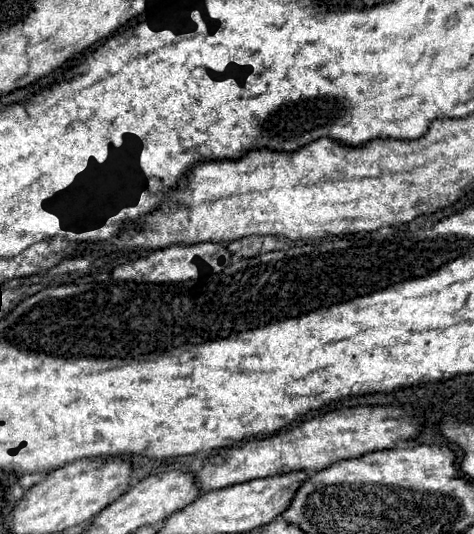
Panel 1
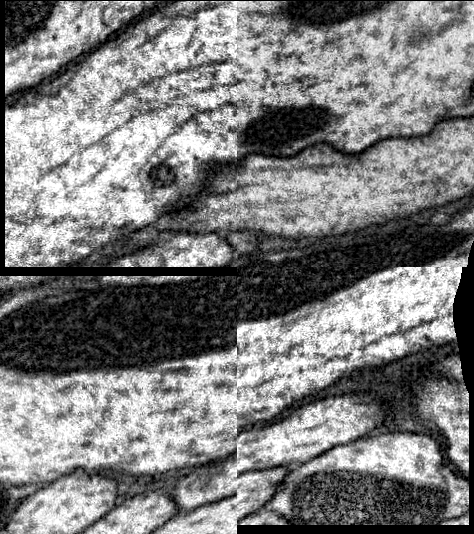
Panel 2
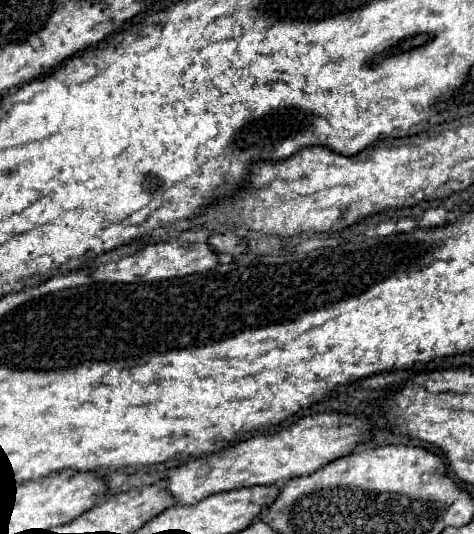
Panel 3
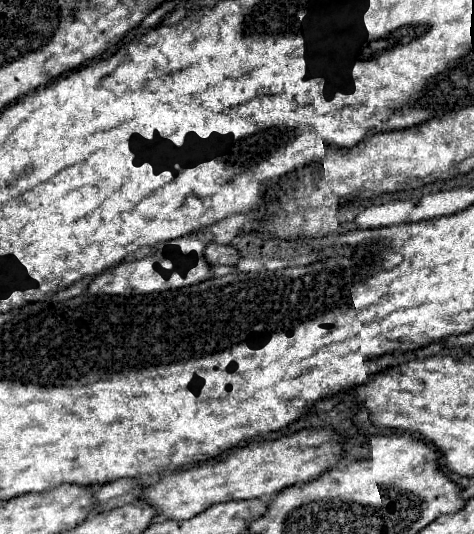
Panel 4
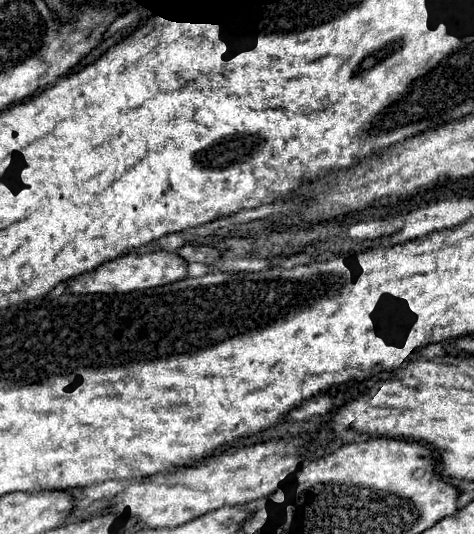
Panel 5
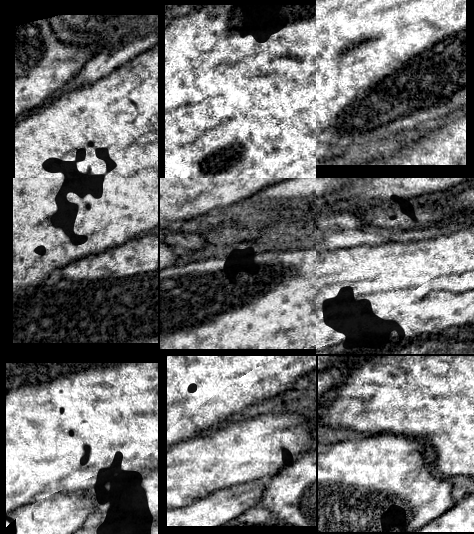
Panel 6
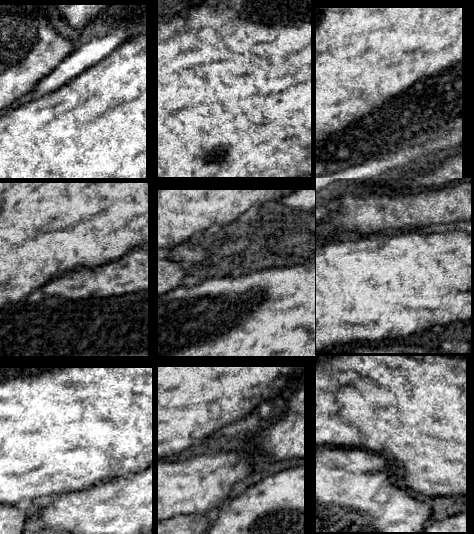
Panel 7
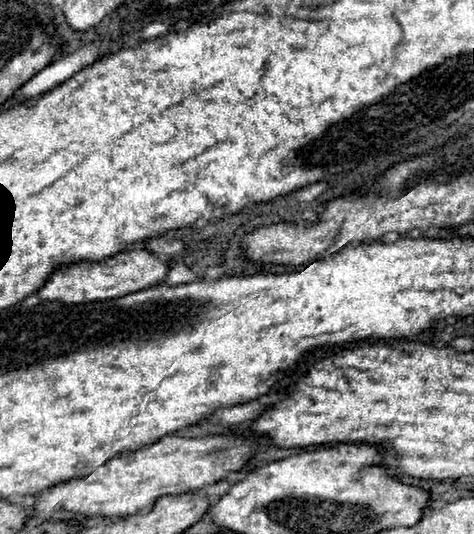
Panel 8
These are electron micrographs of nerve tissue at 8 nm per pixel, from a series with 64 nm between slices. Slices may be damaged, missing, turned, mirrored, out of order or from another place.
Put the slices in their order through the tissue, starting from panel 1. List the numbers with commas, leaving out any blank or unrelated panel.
1, 2, 3, 4, 5, 6, 7, 8

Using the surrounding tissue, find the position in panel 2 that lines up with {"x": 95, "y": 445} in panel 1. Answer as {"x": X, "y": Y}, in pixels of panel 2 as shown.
{"x": 95, "y": 454}

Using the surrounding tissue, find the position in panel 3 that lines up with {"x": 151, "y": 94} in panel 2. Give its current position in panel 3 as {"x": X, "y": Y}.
{"x": 149, "y": 96}

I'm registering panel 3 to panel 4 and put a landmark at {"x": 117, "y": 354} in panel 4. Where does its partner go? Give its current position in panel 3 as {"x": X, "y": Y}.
{"x": 115, "y": 343}

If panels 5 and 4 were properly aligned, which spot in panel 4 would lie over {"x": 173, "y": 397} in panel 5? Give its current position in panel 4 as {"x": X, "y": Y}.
{"x": 179, "y": 398}

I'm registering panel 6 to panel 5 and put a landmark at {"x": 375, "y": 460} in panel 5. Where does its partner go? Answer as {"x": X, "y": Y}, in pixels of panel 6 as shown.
{"x": 380, "y": 456}

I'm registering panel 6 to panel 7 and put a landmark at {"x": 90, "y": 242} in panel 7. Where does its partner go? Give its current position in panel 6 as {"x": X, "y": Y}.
{"x": 104, "y": 224}

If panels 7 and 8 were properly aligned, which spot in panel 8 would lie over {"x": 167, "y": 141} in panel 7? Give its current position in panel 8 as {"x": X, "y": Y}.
{"x": 163, "y": 145}

